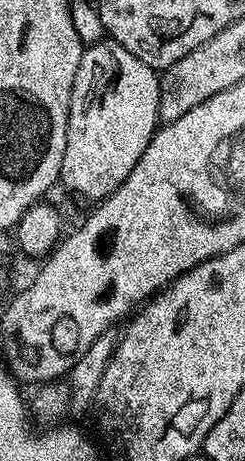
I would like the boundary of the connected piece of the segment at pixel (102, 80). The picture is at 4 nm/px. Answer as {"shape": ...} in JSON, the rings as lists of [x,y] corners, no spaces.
{"shape":[[[112,39],[87,44],[82,50],[80,67],[72,83],[68,111],[68,131],[64,159],[60,167],[60,185],[86,201],[101,203],[117,191],[136,167],[140,155],[160,128],[160,77],[148,63],[136,59],[132,51]]]}

